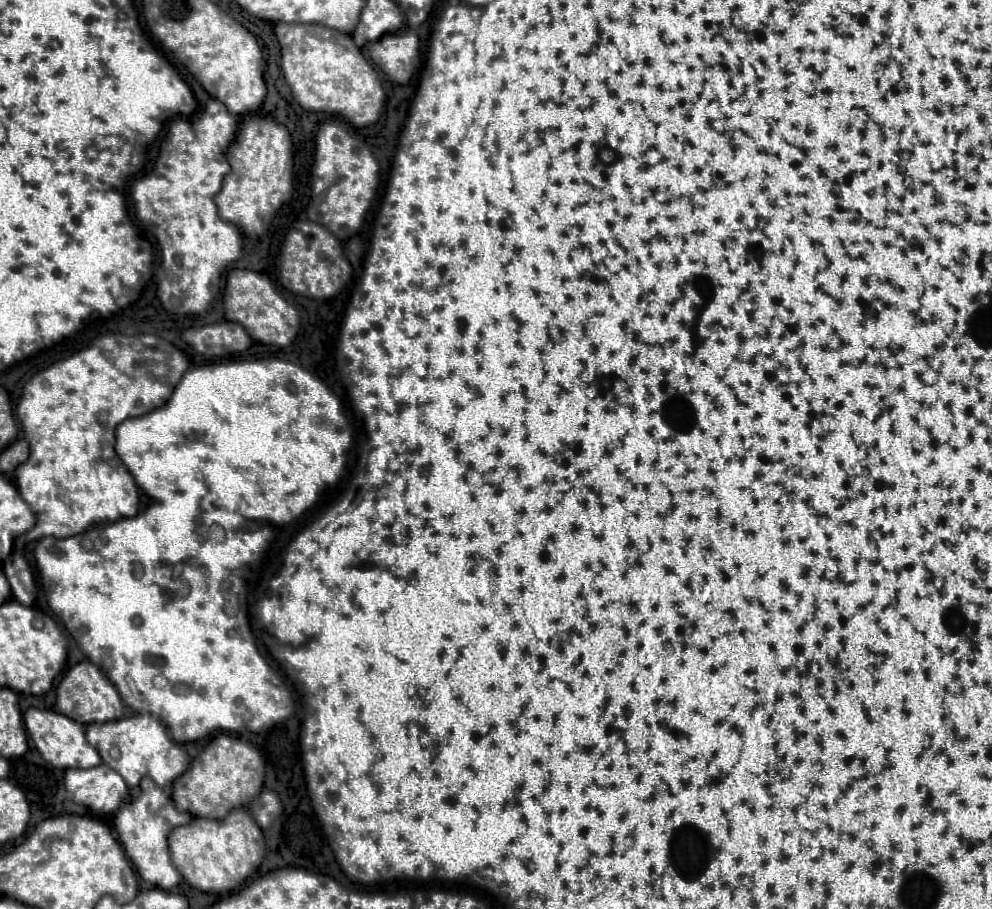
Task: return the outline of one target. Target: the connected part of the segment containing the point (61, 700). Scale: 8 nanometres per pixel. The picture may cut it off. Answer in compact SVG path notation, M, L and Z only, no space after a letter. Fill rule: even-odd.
M82 660L74 668L68 670L68 674L62 678L62 682L56 688L56 710L80 724L92 724L92 722L110 722L124 716L124 704L118 696L118 690L100 674L100 670L88 662Z

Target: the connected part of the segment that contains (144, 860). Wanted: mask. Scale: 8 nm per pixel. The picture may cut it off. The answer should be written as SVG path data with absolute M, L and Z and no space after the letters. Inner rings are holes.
M144 778L140 782L140 794L136 798L130 798L128 802L124 802L124 806L116 812L114 828L118 832L120 842L124 844L126 854L130 856L132 864L140 872L140 876L146 882L150 882L162 890L170 890L182 880L182 876L178 874L178 870L174 868L174 864L170 860L168 834L176 826L184 826L190 820L192 820L192 816L188 812L176 810L172 798L162 788L158 788L150 778Z

